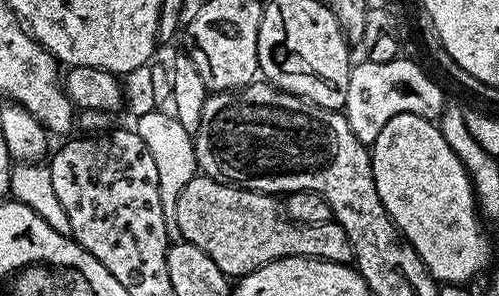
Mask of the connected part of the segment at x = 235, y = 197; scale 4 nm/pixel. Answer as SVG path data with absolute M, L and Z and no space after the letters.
M196 175L178 197L179 231L215 262L230 279L240 279L280 257L310 257L347 265L353 261L351 239L335 220L314 225L298 225L285 216L276 196L224 185L204 175Z

